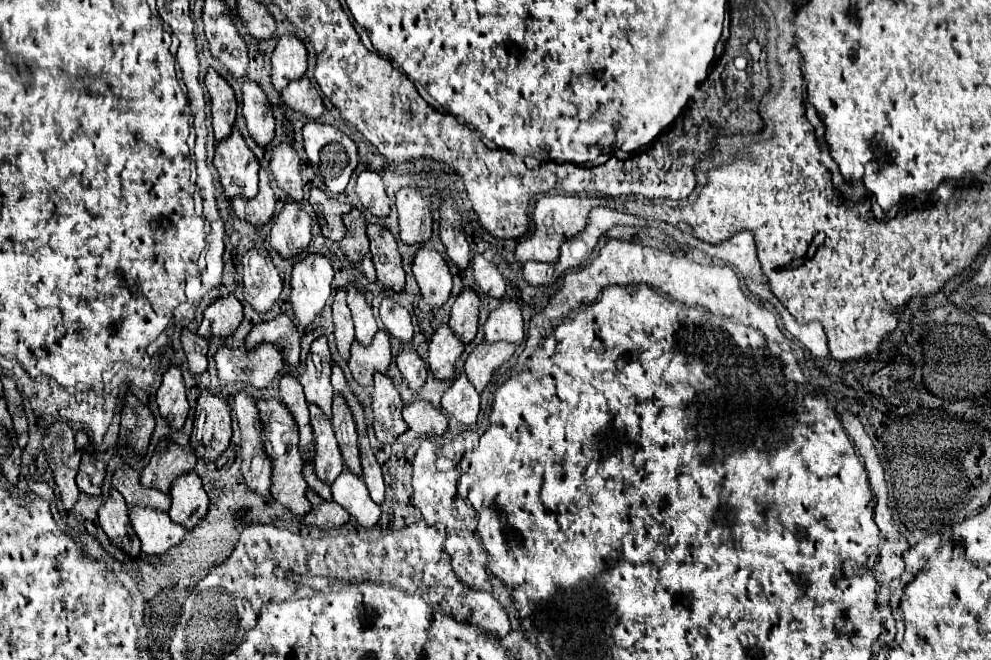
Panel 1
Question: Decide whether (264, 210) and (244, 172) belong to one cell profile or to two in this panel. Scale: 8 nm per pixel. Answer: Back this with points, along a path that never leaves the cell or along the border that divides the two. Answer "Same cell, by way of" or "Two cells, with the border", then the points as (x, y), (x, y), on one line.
Two cells, with the border (232, 204), (236, 197), (241, 197), (242, 199), (251, 199), (258, 194), (259, 170), (261, 168)

